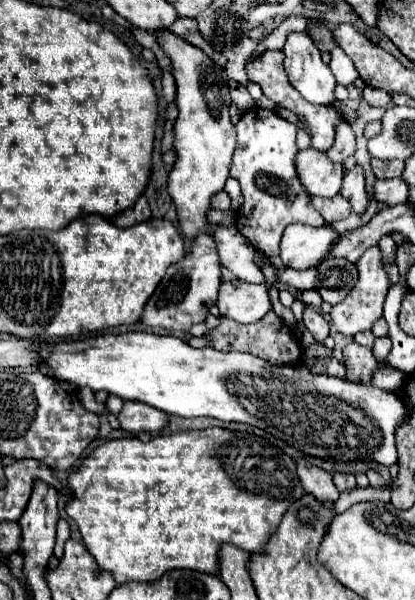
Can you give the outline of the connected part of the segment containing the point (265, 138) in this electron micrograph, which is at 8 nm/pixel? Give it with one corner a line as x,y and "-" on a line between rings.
254,107
246,111
236,123
236,151
230,165
230,177
238,179
244,203
236,213
236,229
250,241
250,245
264,255
278,255
282,231
292,223
322,227
326,221
310,205
310,197
298,181
294,169
296,125
278,117
276,111

